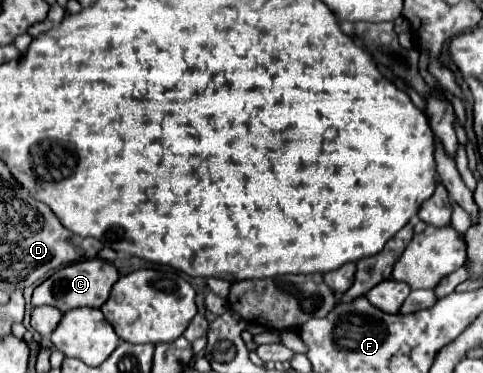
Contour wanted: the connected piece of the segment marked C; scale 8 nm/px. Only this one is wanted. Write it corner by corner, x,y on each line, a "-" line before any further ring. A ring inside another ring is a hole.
93,258
93,260
83,260
83,262
75,262
69,264
61,270
57,270
53,276
49,276
43,284
39,284
33,292
33,306
55,306
61,312
73,310
73,308
81,308
81,306
89,306
89,308
99,308
105,298
109,298
111,286
117,282
119,272
115,270
115,266
111,262
105,262
101,258

